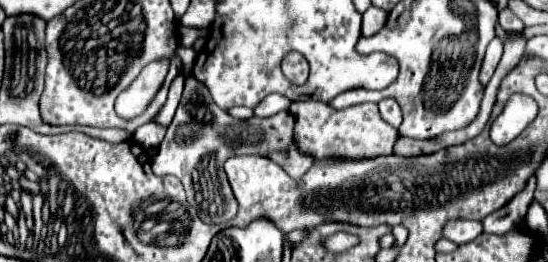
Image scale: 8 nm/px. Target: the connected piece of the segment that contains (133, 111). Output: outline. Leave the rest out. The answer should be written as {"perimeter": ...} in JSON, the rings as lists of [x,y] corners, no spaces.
{"perimeter":[[[168,59],[147,64],[140,71],[140,75],[116,97],[116,113],[124,119],[140,115],[156,95],[160,83],[166,77],[169,65]]]}

